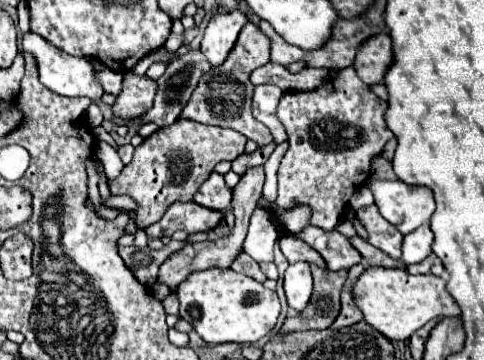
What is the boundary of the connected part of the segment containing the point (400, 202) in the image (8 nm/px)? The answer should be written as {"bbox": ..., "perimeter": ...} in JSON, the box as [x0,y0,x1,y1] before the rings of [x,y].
{"bbox":[368,180,434,234],"perimeter":[[[370,180],[368,186],[380,214],[402,234],[428,224],[434,212],[434,198],[428,188],[408,186],[400,180]]]}

